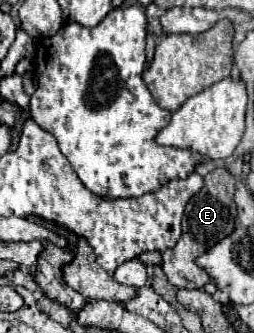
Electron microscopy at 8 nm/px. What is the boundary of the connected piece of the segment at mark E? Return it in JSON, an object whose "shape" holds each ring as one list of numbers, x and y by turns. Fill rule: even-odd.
{"shape":[[215,168,205,176,205,186,199,194,195,194,183,216,183,236,179,238,177,246,163,252,163,272,167,280,175,288,203,288,209,282,209,274,195,262,197,256,213,248,213,244,221,242,225,236,233,234,235,218,237,218,237,204,235,204,235,180,227,168]]}

